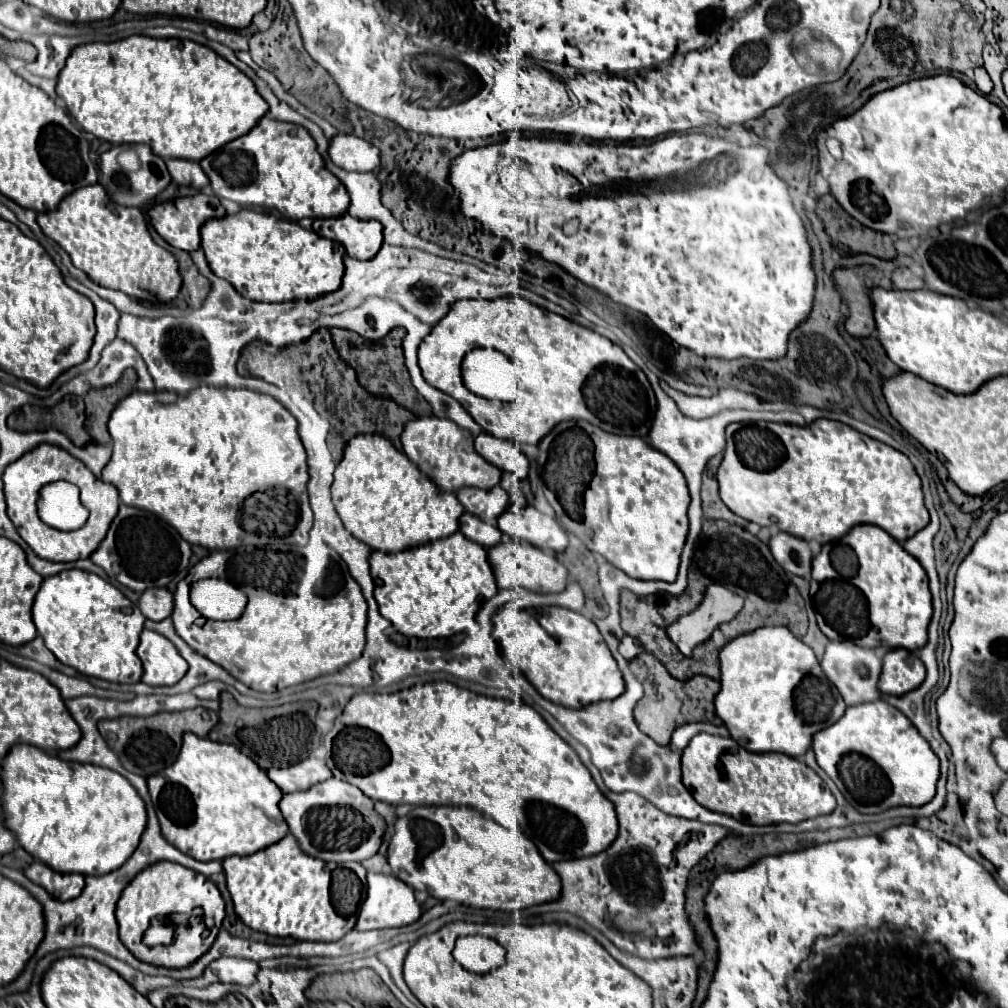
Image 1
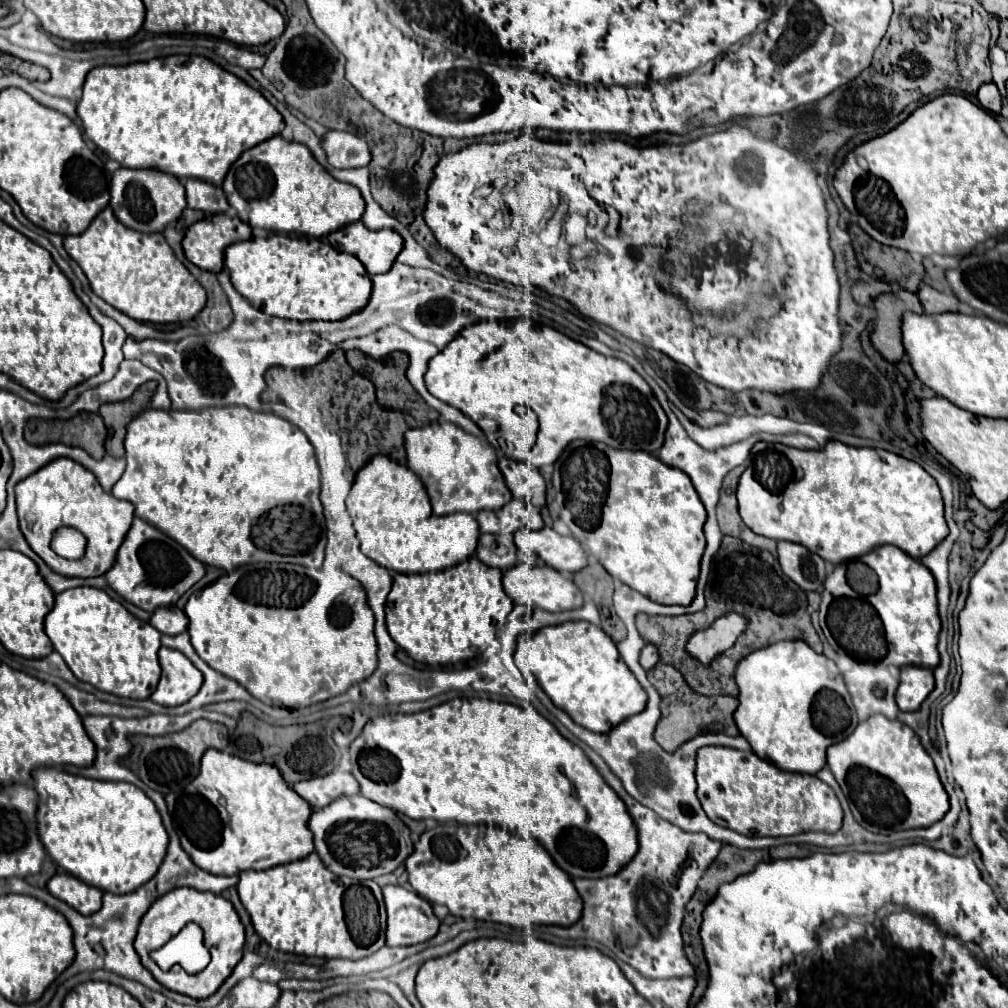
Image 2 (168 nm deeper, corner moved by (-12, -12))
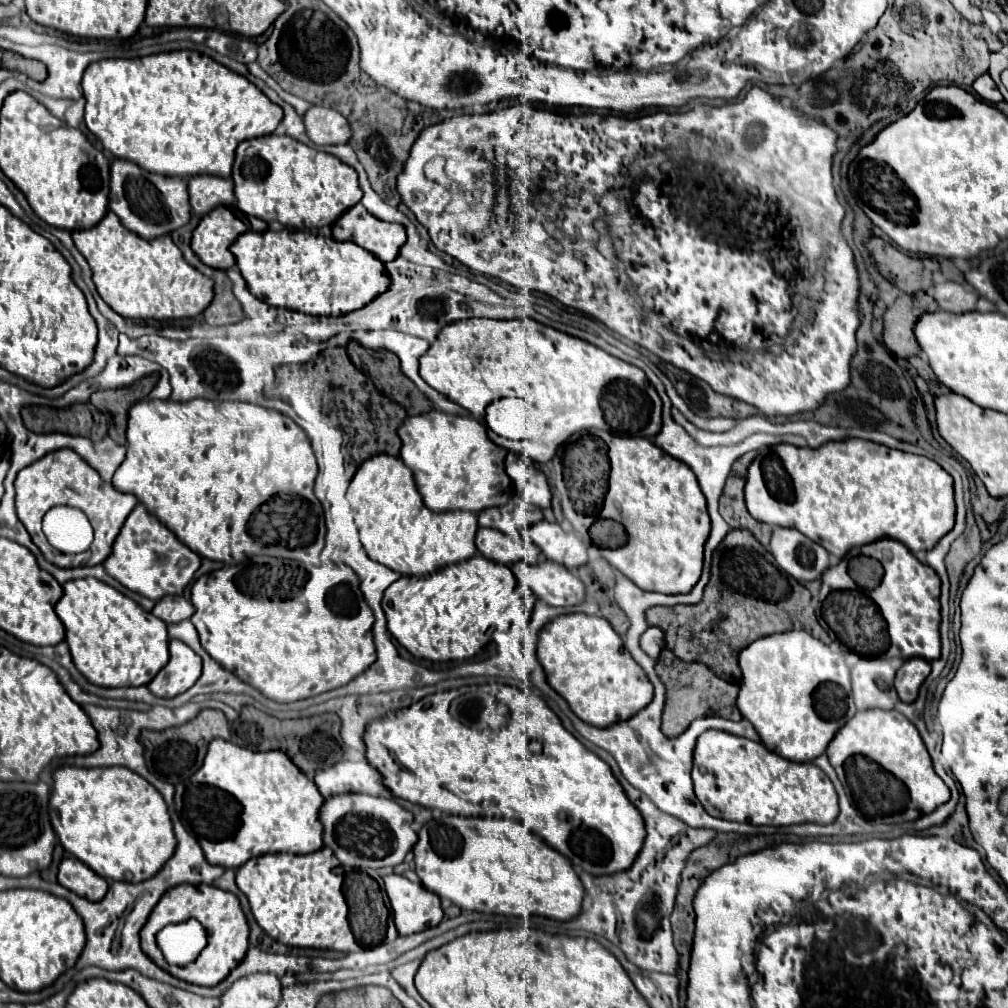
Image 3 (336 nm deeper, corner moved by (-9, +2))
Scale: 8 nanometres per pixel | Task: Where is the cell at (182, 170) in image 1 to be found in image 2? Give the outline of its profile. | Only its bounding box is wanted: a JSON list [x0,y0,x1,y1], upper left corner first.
[185,178,229,214]

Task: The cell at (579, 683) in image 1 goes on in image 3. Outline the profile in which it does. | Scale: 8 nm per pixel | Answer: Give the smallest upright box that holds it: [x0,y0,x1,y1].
[538,614,654,728]

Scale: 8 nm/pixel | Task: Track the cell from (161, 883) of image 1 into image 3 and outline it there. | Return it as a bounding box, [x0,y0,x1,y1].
[140,886,248,986]

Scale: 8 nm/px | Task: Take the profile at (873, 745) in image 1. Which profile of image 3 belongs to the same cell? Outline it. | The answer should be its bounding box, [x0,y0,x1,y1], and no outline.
[828,710,950,824]

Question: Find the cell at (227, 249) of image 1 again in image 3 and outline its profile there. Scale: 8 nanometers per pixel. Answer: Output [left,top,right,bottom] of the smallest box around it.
[230,232,390,316]

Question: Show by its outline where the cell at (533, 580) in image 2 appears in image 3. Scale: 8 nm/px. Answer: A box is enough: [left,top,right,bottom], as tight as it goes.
[512,560,586,606]

